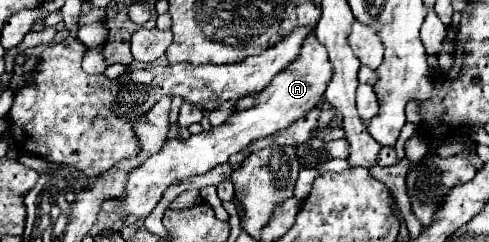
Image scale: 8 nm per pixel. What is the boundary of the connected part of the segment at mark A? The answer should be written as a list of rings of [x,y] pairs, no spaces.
[[[313,34],[303,42],[301,54],[293,66],[283,70],[273,78],[273,82],[263,88],[257,94],[257,104],[249,110],[235,110],[221,126],[211,128],[209,132],[199,132],[189,136],[187,140],[183,138],[167,138],[163,148],[149,156],[141,166],[133,168],[127,176],[127,184],[123,190],[123,196],[119,198],[119,212],[117,216],[123,218],[145,218],[151,214],[151,210],[157,206],[157,202],[163,198],[163,192],[175,184],[175,182],[185,182],[193,176],[205,174],[217,164],[225,164],[231,154],[241,152],[247,144],[253,140],[271,136],[285,126],[291,126],[297,118],[305,116],[323,96],[325,86],[329,82],[331,66],[329,58],[325,54],[325,46],[313,38]]]

